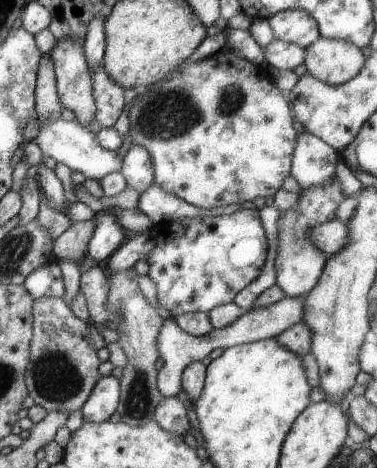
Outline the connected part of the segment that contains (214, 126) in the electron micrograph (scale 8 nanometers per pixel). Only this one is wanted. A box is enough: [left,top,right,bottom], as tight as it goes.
[129,47,298,209]

